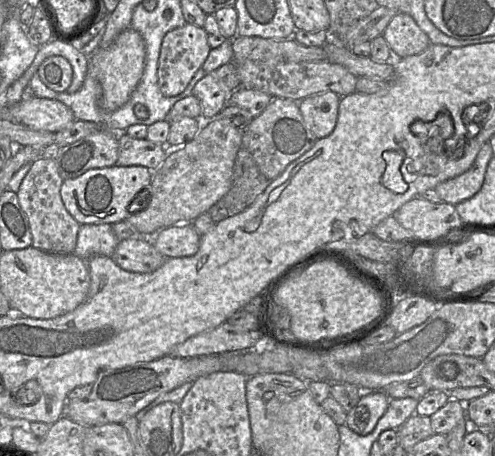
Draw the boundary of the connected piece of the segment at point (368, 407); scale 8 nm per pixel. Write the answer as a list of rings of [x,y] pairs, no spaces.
[[[363,391],[357,405],[347,413],[346,425],[358,435],[368,435],[386,412],[389,400],[383,391]]]

